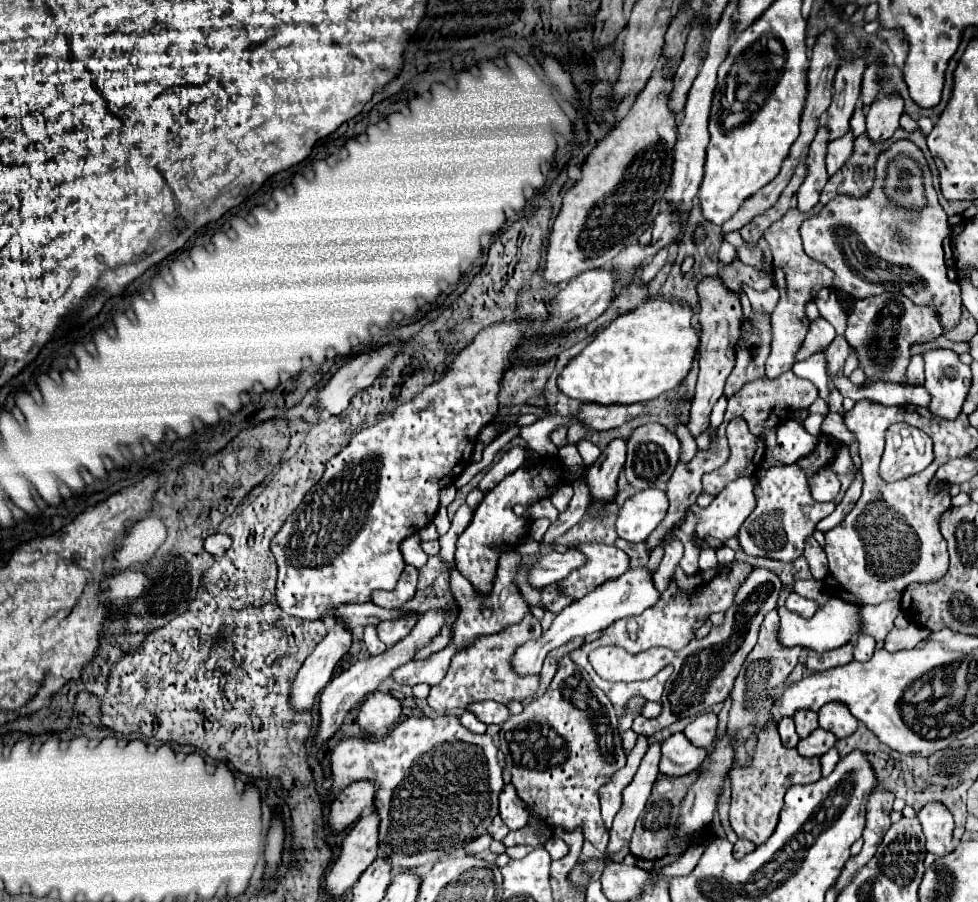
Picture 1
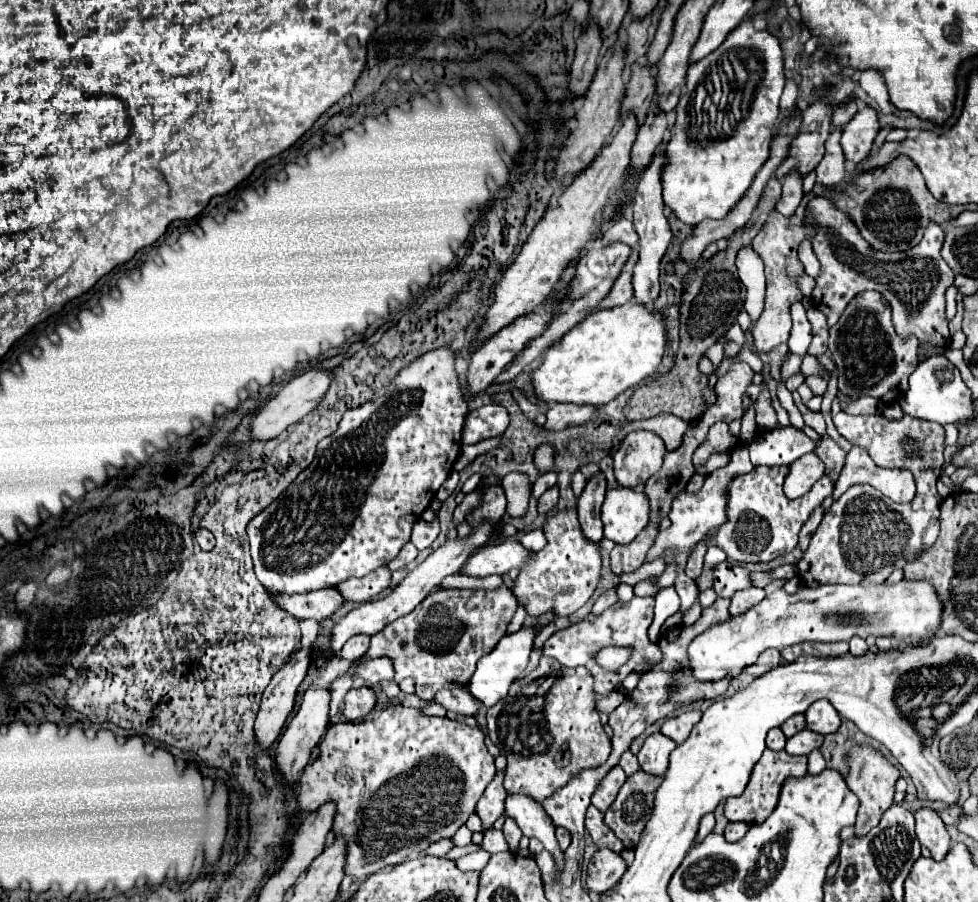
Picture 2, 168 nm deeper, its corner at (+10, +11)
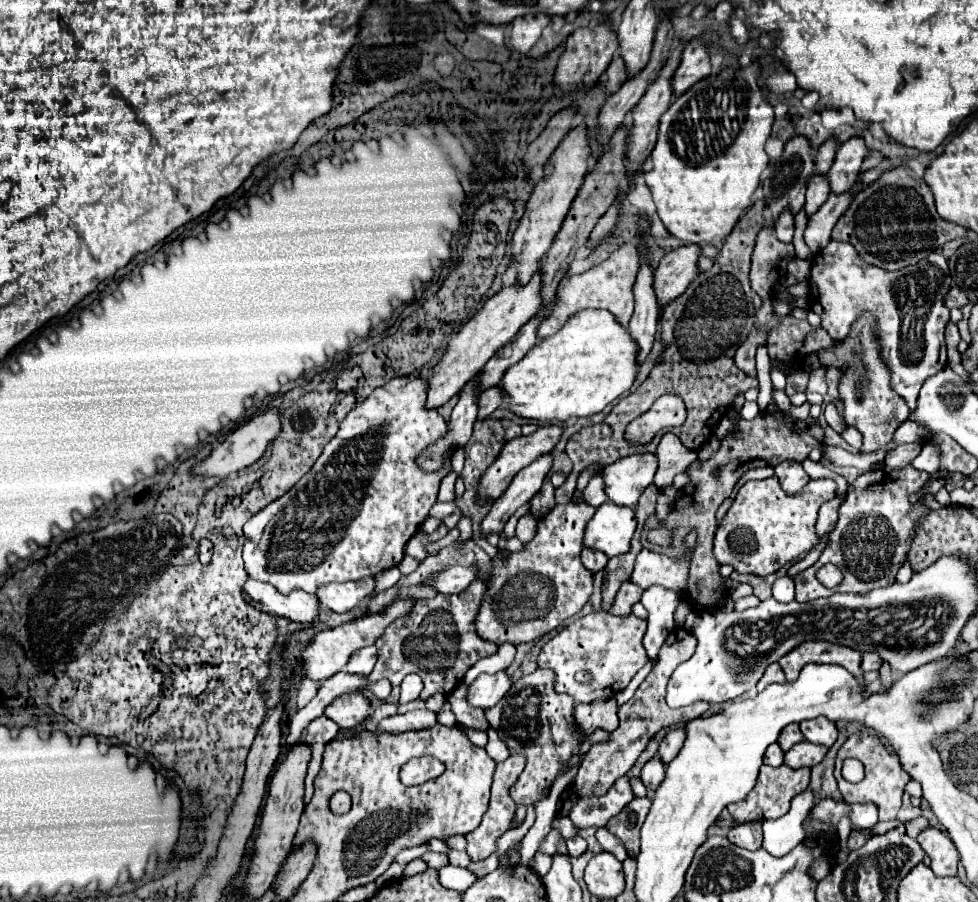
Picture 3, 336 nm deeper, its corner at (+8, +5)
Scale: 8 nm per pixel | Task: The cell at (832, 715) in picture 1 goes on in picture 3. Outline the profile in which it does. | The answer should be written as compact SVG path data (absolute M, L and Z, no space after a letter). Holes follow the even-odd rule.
M820 716L820 718L812 718L812 720L804 720L800 722L800 730L804 734L804 738L808 742L814 742L814 744L824 744L824 746L832 746L838 738L838 732L836 732L836 724L830 722L828 718Z

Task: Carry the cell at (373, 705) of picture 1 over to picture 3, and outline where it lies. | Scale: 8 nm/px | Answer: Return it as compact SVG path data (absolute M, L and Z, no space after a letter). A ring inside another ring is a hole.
M352 692L352 694L342 694L340 698L336 698L324 710L324 714L332 718L342 730L352 730L368 718L370 710L372 710L370 700L362 696L360 692Z

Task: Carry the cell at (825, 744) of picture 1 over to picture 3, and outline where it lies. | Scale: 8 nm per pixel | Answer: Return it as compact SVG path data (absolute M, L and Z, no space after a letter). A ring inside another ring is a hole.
M802 740L784 754L784 764L790 768L802 768L802 766L812 768L814 764L818 764L824 758L826 752L828 752L826 746Z

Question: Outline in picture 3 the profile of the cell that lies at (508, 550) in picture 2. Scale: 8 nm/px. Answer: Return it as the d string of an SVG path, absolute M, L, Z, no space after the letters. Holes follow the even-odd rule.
M452 566L436 576L430 576L426 584L434 586L440 594L458 594L464 588L468 588L468 584L476 580L476 576L478 576L476 566Z

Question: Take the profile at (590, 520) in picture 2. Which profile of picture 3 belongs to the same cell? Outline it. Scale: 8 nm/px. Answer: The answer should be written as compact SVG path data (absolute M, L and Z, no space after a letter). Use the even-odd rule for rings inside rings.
M582 548L582 564L590 570L590 572L598 572L606 566L608 556L604 556L604 552L596 552L594 548Z

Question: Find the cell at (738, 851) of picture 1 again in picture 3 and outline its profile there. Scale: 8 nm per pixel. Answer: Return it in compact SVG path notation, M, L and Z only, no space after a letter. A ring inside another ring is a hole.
M746 822L730 828L728 840L746 850L758 850L762 846L762 822Z

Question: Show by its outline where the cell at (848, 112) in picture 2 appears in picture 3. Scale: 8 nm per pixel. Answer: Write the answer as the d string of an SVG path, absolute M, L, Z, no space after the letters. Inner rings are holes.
M830 136L816 152L816 172L820 174L826 174L828 168L832 166L832 160L834 160L834 154L836 154L836 148L838 148L838 140L834 136Z

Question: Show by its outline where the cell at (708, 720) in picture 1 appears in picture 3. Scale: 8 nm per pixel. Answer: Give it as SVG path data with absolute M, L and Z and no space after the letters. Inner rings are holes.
M676 726L676 728L672 728L672 730L662 738L658 756L660 756L660 760L662 760L664 764L668 764L668 762L680 752L680 748L682 748L682 744L684 744L684 736L686 736L684 726Z

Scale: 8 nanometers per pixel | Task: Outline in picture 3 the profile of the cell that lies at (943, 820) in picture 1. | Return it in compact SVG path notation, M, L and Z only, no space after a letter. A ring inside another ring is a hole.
M926 828L918 836L918 844L930 856L932 872L936 876L954 876L958 866L958 852L952 840L938 828Z

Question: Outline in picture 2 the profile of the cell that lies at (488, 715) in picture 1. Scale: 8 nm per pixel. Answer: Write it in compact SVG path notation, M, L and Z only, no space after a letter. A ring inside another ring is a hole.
M446 688L446 690L438 690L438 694L434 696L434 702L438 702L440 706L444 706L446 710L452 712L460 712L460 714L468 714L472 716L482 704L478 704L478 700L466 690L466 688Z

